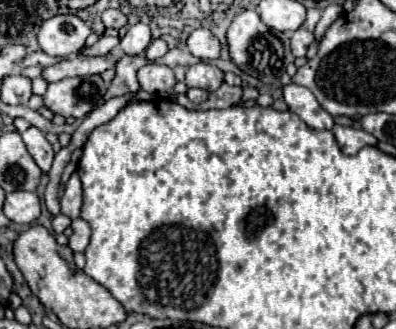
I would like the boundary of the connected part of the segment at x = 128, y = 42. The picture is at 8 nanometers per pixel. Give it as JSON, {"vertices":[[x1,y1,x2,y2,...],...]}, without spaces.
{"vertices":[[136,23,128,29,128,33,120,39,120,49,126,55,140,55,146,51,146,47,150,45,152,37,150,37,150,27,144,23]]}

